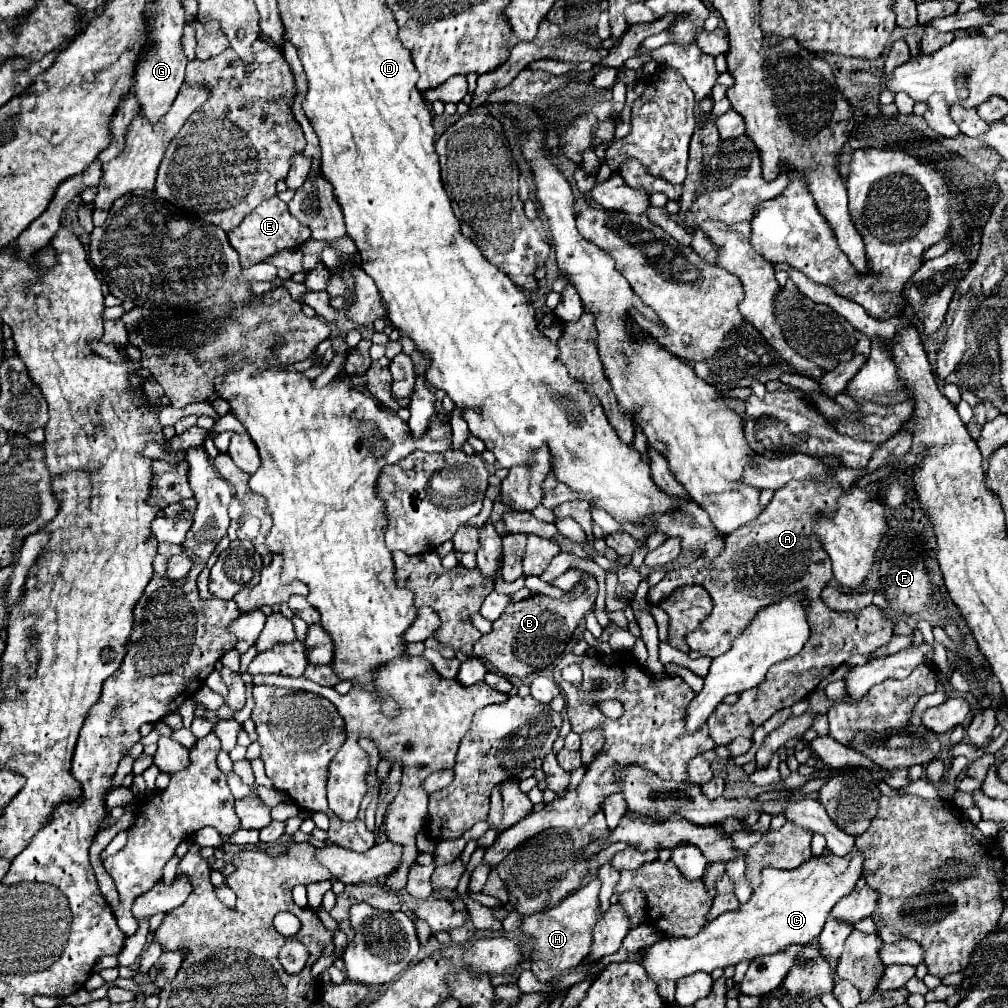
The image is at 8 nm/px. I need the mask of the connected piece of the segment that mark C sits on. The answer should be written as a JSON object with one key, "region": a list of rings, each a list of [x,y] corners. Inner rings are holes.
{"region":[[[853,848],[853,852],[845,858],[831,854],[829,864],[823,862],[823,858],[811,858],[793,870],[765,868],[761,872],[761,886],[751,894],[743,908],[707,922],[695,936],[681,940],[663,938],[653,946],[643,948],[637,962],[645,968],[647,978],[653,984],[659,984],[661,980],[677,982],[695,972],[711,974],[717,968],[727,968],[743,960],[755,960],[757,956],[781,952],[781,948],[795,942],[807,944],[821,934],[833,904],[853,892],[855,882],[861,878],[861,870],[863,856],[857,852],[857,848]]]}

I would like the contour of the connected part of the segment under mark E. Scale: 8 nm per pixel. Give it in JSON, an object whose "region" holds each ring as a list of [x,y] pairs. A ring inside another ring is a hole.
{"region":[[[267,198],[251,214],[247,214],[243,218],[243,222],[233,232],[229,232],[227,236],[229,236],[231,246],[239,254],[241,268],[249,268],[253,264],[265,262],[269,256],[273,256],[281,250],[297,250],[303,242],[307,242],[311,238],[311,230],[309,230],[309,226],[301,224],[289,212],[285,202],[281,202],[279,198]]]}

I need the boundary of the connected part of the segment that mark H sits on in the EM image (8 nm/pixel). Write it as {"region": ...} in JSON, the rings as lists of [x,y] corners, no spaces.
{"region":[[[595,878],[587,886],[569,894],[557,906],[547,908],[539,914],[525,916],[521,930],[535,942],[531,950],[531,970],[541,982],[551,982],[563,970],[579,966],[581,960],[591,952],[593,928],[605,916],[605,912],[601,912],[599,908],[599,888],[601,880]]]}

